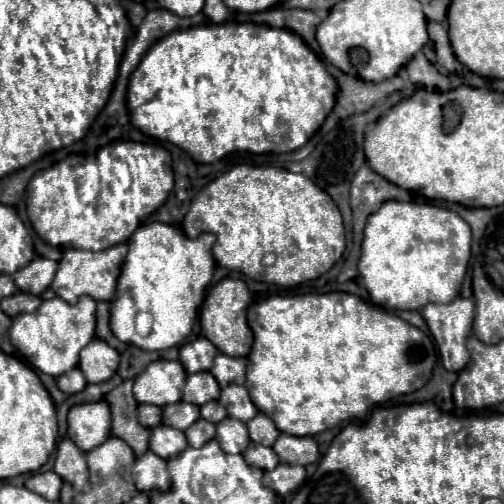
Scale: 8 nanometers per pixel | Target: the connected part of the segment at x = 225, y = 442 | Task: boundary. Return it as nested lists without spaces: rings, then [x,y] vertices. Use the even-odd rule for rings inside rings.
[[[227,416],[217,424],[217,442],[221,442],[221,448],[229,454],[243,454],[251,440],[247,426],[241,420]]]

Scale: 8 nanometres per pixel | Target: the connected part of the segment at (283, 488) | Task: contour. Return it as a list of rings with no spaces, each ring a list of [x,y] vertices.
[[[279,464],[275,470],[265,472],[265,478],[269,480],[269,488],[273,488],[277,494],[285,496],[293,490],[297,490],[305,480],[305,468],[303,466],[291,466],[291,464]]]

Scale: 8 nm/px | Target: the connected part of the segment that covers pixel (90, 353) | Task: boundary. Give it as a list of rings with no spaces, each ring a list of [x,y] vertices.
[[[95,338],[81,350],[79,368],[85,374],[87,382],[99,384],[109,380],[119,366],[119,352],[107,342]]]

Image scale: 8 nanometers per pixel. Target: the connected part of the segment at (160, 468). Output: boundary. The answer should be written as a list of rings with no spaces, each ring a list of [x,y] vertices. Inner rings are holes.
[[[151,450],[135,460],[131,474],[133,474],[133,482],[137,490],[141,492],[149,492],[155,488],[165,492],[171,486],[167,462],[163,458],[157,458],[157,454],[153,454]]]

